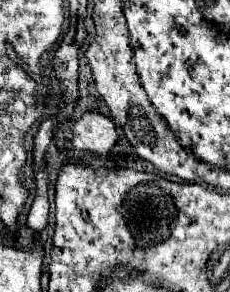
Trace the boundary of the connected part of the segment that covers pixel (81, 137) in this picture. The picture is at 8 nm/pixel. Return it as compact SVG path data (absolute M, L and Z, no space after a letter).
M85 112L71 126L73 146L77 150L87 150L97 156L105 156L117 142L115 124L99 112Z

